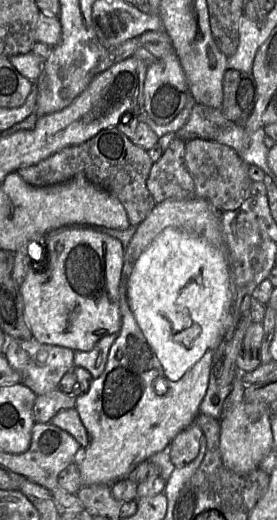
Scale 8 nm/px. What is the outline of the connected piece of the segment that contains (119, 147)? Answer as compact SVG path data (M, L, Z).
M109 127L82 144L64 148L39 163L22 167L16 172L34 187L47 187L67 182L75 176L83 176L114 195L124 207L129 223L137 226L156 204L146 187L152 164L146 150L134 145L117 127Z

